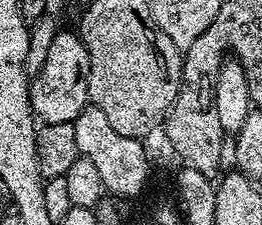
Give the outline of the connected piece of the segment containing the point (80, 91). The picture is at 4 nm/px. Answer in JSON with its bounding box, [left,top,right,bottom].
[30,31,89,124]

